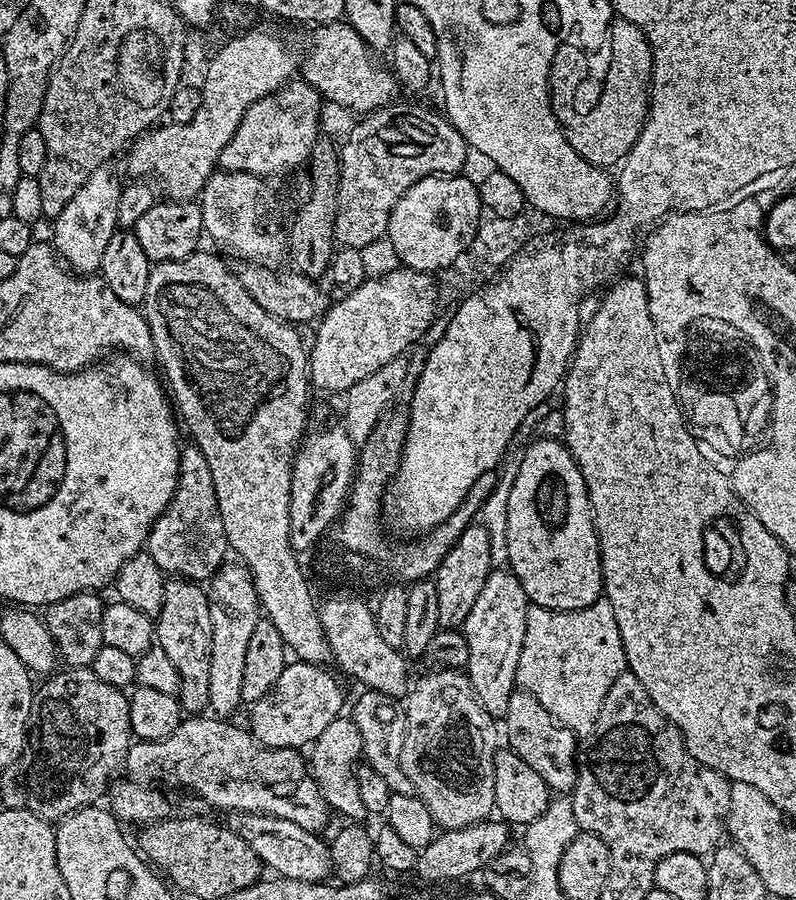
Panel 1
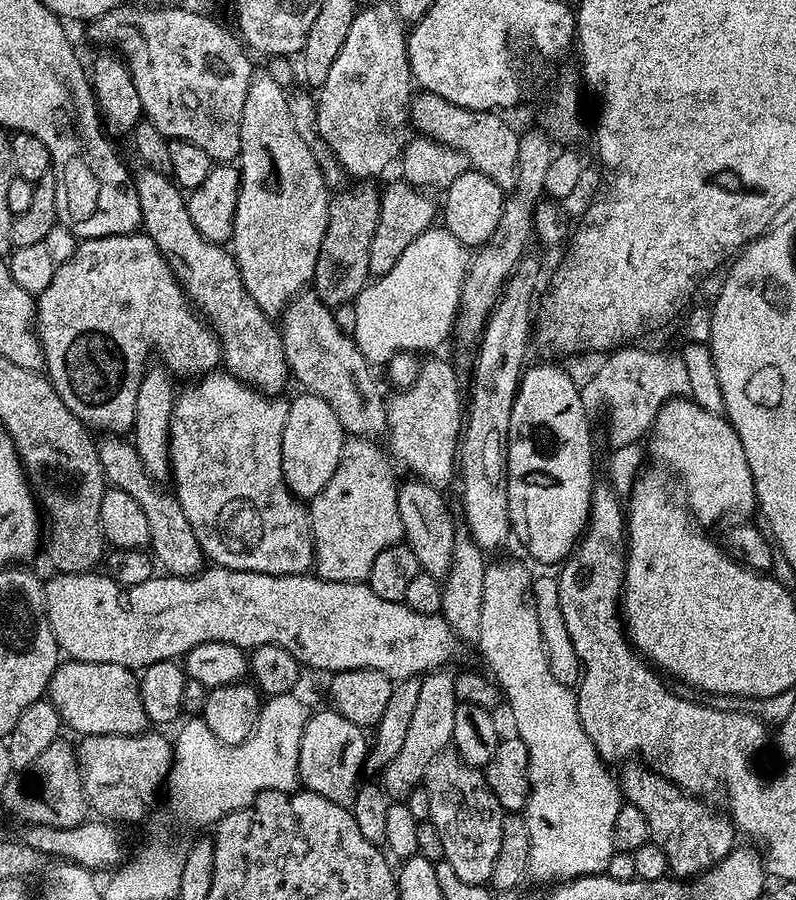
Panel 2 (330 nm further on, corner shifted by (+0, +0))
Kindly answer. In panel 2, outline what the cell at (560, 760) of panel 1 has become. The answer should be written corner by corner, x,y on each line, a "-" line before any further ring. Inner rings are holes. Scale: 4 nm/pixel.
208,566
203,570
196,573
194,576
169,576
167,574
154,574
146,582
142,582
142,586
130,586
124,588
121,584
116,584
107,576
107,574
99,574
96,576
95,571
90,572
56,572
52,574
52,577
47,577
44,580
44,609
48,615
48,621
50,622
50,630
54,630
54,638
58,642
61,653
69,660
81,660
82,662
102,662
103,664
117,664
118,666
126,666
133,670
143,670
150,667
154,662
162,662
163,660
176,660
177,658
183,658
187,652
194,646
198,646
202,642
230,642
234,646
243,648
245,650
251,650
262,646
263,644
273,644
274,646
282,646
282,650
290,650
290,654
294,654
294,658
300,661
301,665
307,666
308,664
312,668
321,668
322,671
328,672
327,674
335,674
338,672
345,672
346,670
362,670
363,668
369,668
370,670
378,670
382,674
386,674
391,678
393,682
397,680
405,680
411,676
423,677
425,674
433,671
443,669
448,666
448,663
452,660
452,655
456,652
456,644
458,645
458,637
452,628
446,621
444,621
443,615
431,616
430,614
418,614
414,610
410,610
402,602
395,600
387,600
386,598
378,598
378,594
374,594
374,590
368,587
367,583
361,582
355,584
354,582
330,582
329,580
322,580
315,574
305,574
302,576
275,576
274,574
262,574
261,572
247,572
246,570
234,570
233,568
221,568
219,566

